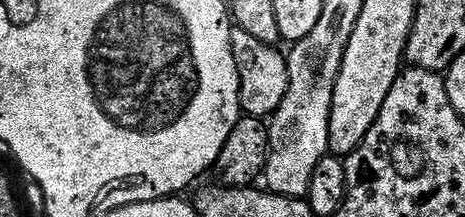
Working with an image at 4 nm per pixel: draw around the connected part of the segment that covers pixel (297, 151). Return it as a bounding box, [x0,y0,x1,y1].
[263,37,346,198]

